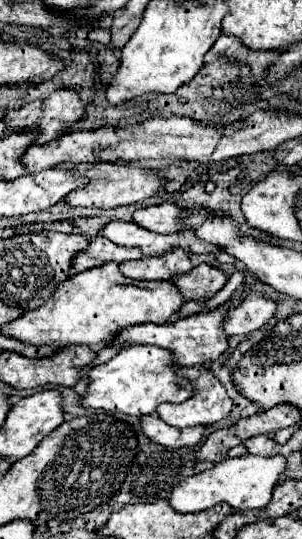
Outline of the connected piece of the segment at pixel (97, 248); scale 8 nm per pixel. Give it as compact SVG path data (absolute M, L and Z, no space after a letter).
M95 236L89 244L87 250L79 252L71 264L69 276L75 276L79 272L85 272L87 268L97 268L103 262L127 262L127 260L139 260L141 252L139 248L123 248L117 244L113 244L111 240L103 238L103 236Z

